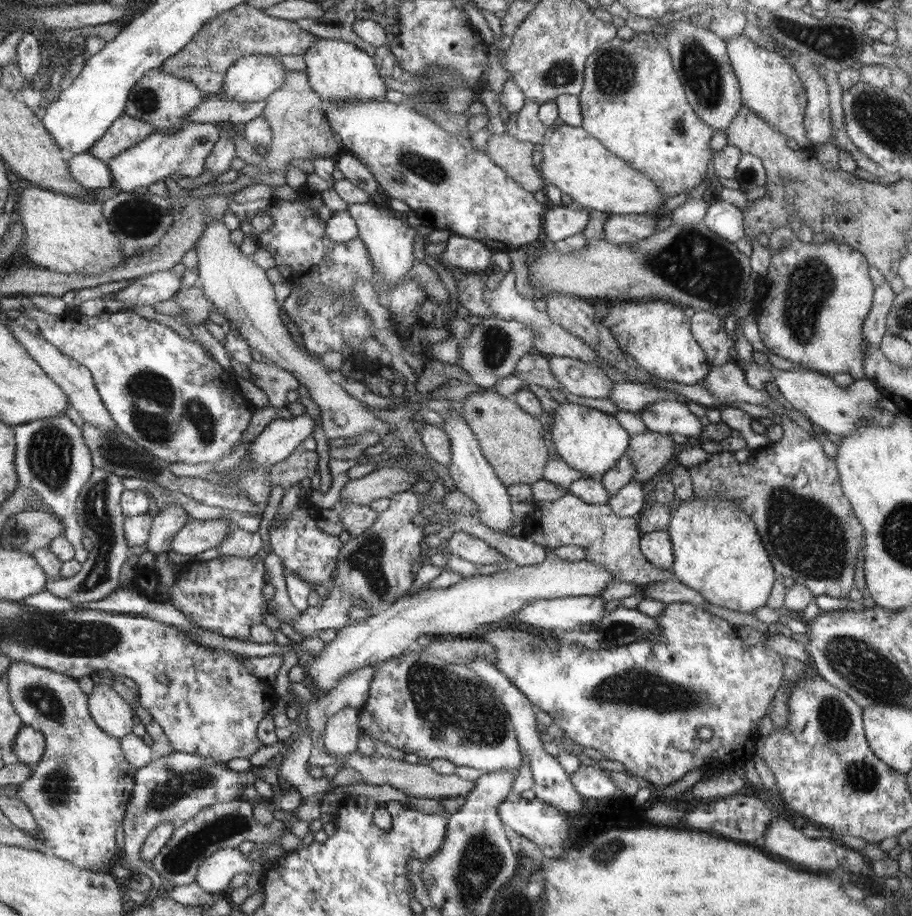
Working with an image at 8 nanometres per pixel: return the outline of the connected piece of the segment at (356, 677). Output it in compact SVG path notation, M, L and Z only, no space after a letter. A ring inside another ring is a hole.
M377 664L359 668L342 678L332 690L317 695L314 702L308 702L305 708L305 724L311 730L311 738L317 739L323 734L327 719L346 707L361 709L369 697L369 684Z

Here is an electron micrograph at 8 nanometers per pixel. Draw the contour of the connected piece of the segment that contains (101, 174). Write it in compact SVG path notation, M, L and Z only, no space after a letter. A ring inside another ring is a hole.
M90 153L69 157L68 170L72 178L88 190L113 186L113 178L107 163Z

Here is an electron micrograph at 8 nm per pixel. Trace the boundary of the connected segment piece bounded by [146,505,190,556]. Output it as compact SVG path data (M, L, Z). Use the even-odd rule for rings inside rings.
M169 505L153 517L153 524L149 530L146 542L149 552L157 556L171 548L173 538L184 528L190 519L189 514L178 505Z

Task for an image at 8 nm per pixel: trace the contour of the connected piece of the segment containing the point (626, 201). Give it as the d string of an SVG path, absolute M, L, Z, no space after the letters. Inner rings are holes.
M564 123L556 128L548 127L538 149L542 151L540 173L547 184L560 188L582 207L610 215L655 214L665 202L656 181L650 180L644 172L638 172L627 161L610 154L609 149L602 146L602 141L592 138L581 126L574 128Z

